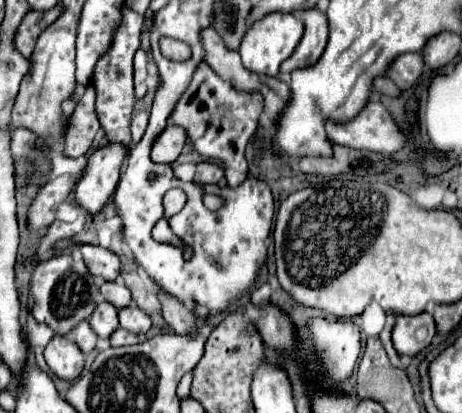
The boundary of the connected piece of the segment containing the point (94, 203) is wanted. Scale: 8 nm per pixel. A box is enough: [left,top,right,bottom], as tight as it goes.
[76,143,126,213]

